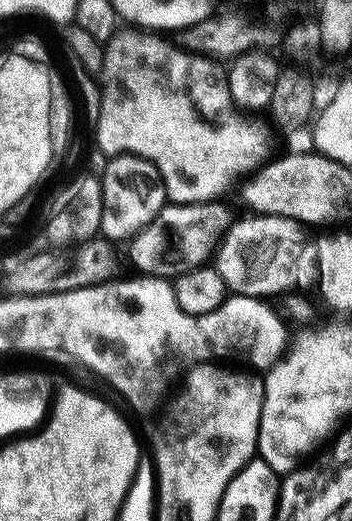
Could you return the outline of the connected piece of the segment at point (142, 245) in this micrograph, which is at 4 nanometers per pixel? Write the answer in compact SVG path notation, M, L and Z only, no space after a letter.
M219 200L201 201L191 205L166 203L151 222L131 237L130 261L139 274L147 277L173 279L184 271L207 264L215 253L218 240L229 228L232 215Z

